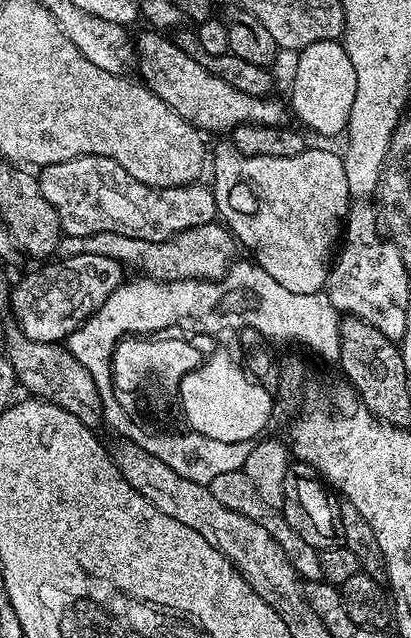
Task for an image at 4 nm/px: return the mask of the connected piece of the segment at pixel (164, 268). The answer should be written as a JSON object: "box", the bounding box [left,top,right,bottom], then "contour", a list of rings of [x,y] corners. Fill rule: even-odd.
{"box":[58,221,237,282],"contour":[[[214,221],[206,222],[198,230],[183,233],[183,237],[176,239],[176,242],[160,247],[132,241],[128,238],[118,238],[111,234],[103,234],[91,239],[63,236],[59,240],[58,253],[69,257],[80,256],[82,253],[99,253],[101,256],[112,257],[113,260],[122,263],[124,267],[132,266],[135,269],[133,271],[140,275],[158,282],[171,282],[186,278],[214,280],[225,277],[236,261],[235,248],[237,249],[237,241],[234,235],[227,226]]]}

